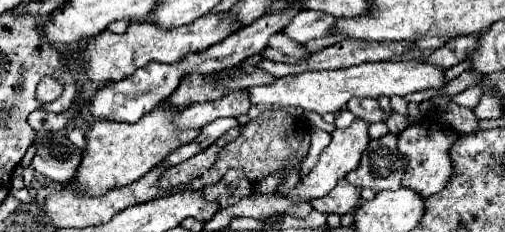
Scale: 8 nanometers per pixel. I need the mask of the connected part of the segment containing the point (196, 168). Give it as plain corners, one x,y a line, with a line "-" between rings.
240,126
228,130
228,132
226,132
224,136
220,136
212,146
208,146
204,152
196,154
194,158
190,158
190,160
186,160
186,162
182,162
182,164
178,164
178,166
166,170
166,172
162,174
162,178
160,178
160,188
164,188
164,190
166,190
166,188
178,188
180,184
188,184
190,180
202,176
202,174
216,162
220,148
224,148
228,142
236,140
238,136
240,136

